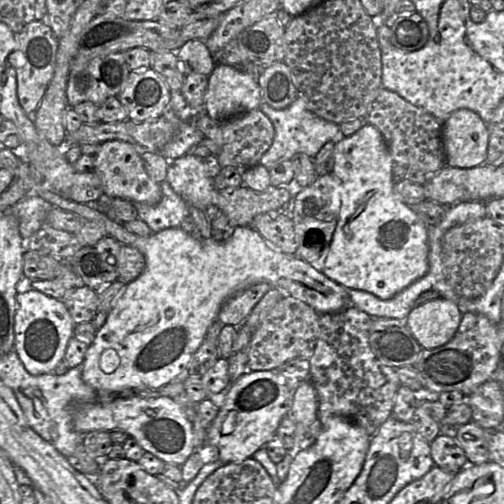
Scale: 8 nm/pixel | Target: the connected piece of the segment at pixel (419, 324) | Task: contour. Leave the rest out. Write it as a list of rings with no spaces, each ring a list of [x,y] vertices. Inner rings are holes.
[[[439,297],[415,306],[406,321],[423,349],[433,349],[449,342],[456,334],[462,313],[457,304]]]

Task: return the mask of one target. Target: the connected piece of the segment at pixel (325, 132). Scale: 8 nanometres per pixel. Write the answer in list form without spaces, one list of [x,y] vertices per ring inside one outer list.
[[[297,97],[284,109],[274,109],[265,102],[261,103],[259,109],[268,117],[274,127],[273,142],[259,161],[267,169],[271,169],[281,161],[292,160],[299,153],[314,158],[327,142],[335,141],[340,137],[340,125],[313,114],[300,97]]]

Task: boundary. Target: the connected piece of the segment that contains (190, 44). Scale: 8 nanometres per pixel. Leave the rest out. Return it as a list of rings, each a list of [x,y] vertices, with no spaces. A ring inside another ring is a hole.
[[[189,40],[175,52],[183,73],[209,76],[215,68],[214,61],[202,40]]]

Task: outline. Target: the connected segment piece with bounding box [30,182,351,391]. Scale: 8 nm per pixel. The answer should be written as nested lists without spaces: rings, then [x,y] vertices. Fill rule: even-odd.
[[[46,182],[37,184],[30,194],[36,194],[55,207],[98,223],[120,244],[133,246],[145,257],[146,266],[143,272],[126,284],[109,311],[104,325],[87,347],[82,363],[82,379],[96,390],[120,391],[137,387],[159,390],[176,378],[182,377],[193,354],[204,341],[208,329],[218,320],[223,304],[238,292],[256,284],[268,283],[285,295],[305,302],[319,314],[339,312],[351,305],[346,288],[296,254],[288,255],[275,249],[251,226],[234,227],[233,234],[225,241],[216,241],[213,238],[197,240],[180,227],[164,229],[150,236],[141,237],[127,231],[122,223],[109,217],[96,205],[69,200]]]

